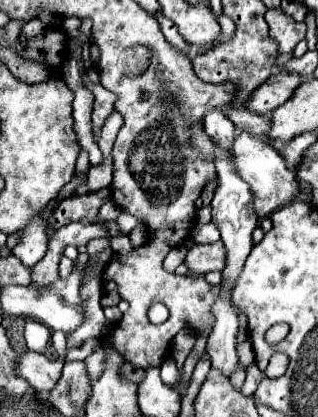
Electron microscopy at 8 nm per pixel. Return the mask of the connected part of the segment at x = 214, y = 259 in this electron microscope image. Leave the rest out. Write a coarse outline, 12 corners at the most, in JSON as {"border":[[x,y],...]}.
{"border":[[223,242],[193,244],[185,264],[197,276],[225,266]]}

